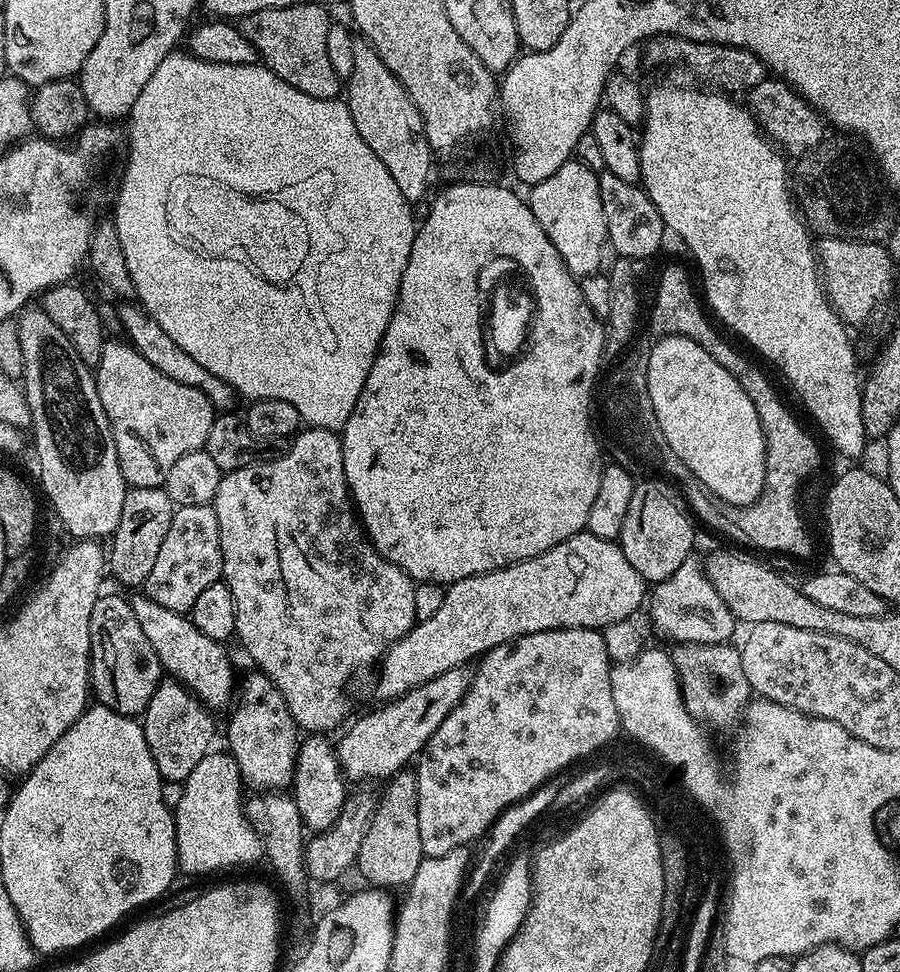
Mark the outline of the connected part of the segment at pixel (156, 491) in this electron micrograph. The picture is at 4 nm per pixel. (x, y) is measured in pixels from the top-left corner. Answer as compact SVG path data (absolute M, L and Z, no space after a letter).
M163 487L133 488L124 493L122 502L122 518L118 518L118 526L110 537L110 547L106 552L106 568L120 584L128 588L139 589L150 578L150 569L158 558L158 549L162 546L162 538L166 538L166 530L170 530L174 505Z

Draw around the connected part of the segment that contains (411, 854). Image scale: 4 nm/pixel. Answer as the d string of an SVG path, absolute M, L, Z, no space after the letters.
M401 770L383 785L384 793L379 793L376 809L370 818L370 830L366 830L366 838L362 838L362 850L358 850L355 871L365 876L369 885L393 890L403 889L418 874L418 866L424 861L422 850L422 833L418 831L418 782L412 770Z

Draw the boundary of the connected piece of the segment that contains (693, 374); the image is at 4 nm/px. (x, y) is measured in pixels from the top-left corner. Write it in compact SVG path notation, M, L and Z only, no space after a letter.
M661 335L657 340L660 341L648 352L646 365L648 367L649 400L652 403L654 416L657 418L658 426L661 427L663 437L666 438L666 442L674 454L686 464L692 474L697 476L698 481L702 482L706 489L712 491L724 503L732 504L734 507L748 508L762 494L766 478L766 446L764 445L762 426L758 422L758 410L754 410L754 402L750 402L746 390L742 390L740 383L722 366L718 366L718 362L714 362L714 358L710 358L710 354L706 354L706 350L702 350L702 346L698 346L698 342L678 335Z

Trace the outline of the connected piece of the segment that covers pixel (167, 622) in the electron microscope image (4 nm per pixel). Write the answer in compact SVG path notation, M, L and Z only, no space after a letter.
M146 594L131 597L134 618L138 618L138 626L142 626L142 634L150 638L150 646L154 646L154 654L158 654L161 669L171 679L179 680L185 688L196 693L196 699L209 709L227 709L234 700L234 689L238 684L238 676L232 673L232 660L223 643L214 638L206 638L198 626L194 626L185 613L166 610L159 602L154 602Z

